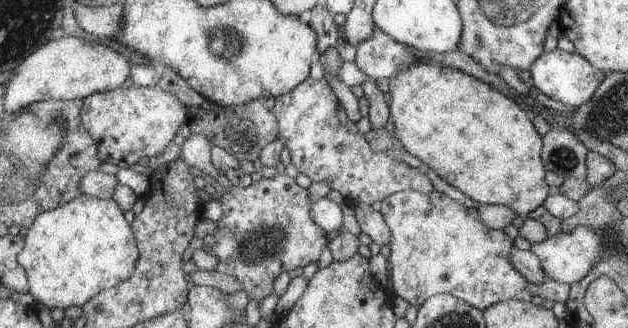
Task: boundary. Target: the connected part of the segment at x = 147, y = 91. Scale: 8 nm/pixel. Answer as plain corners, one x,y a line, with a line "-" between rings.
119,87
92,94
82,101
80,119
99,145
100,162
115,164
118,168
129,168
141,158
158,156
173,140
179,126
187,123
187,108
177,95
167,94
159,88

